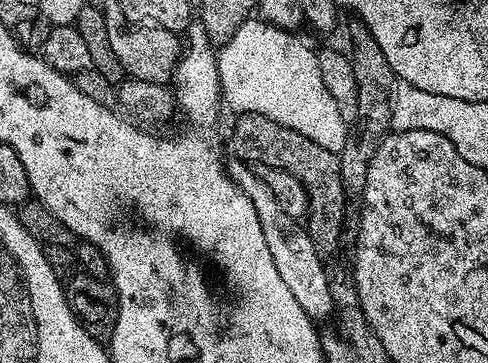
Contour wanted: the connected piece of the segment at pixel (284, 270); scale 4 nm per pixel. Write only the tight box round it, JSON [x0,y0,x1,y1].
[225,158,334,322]

